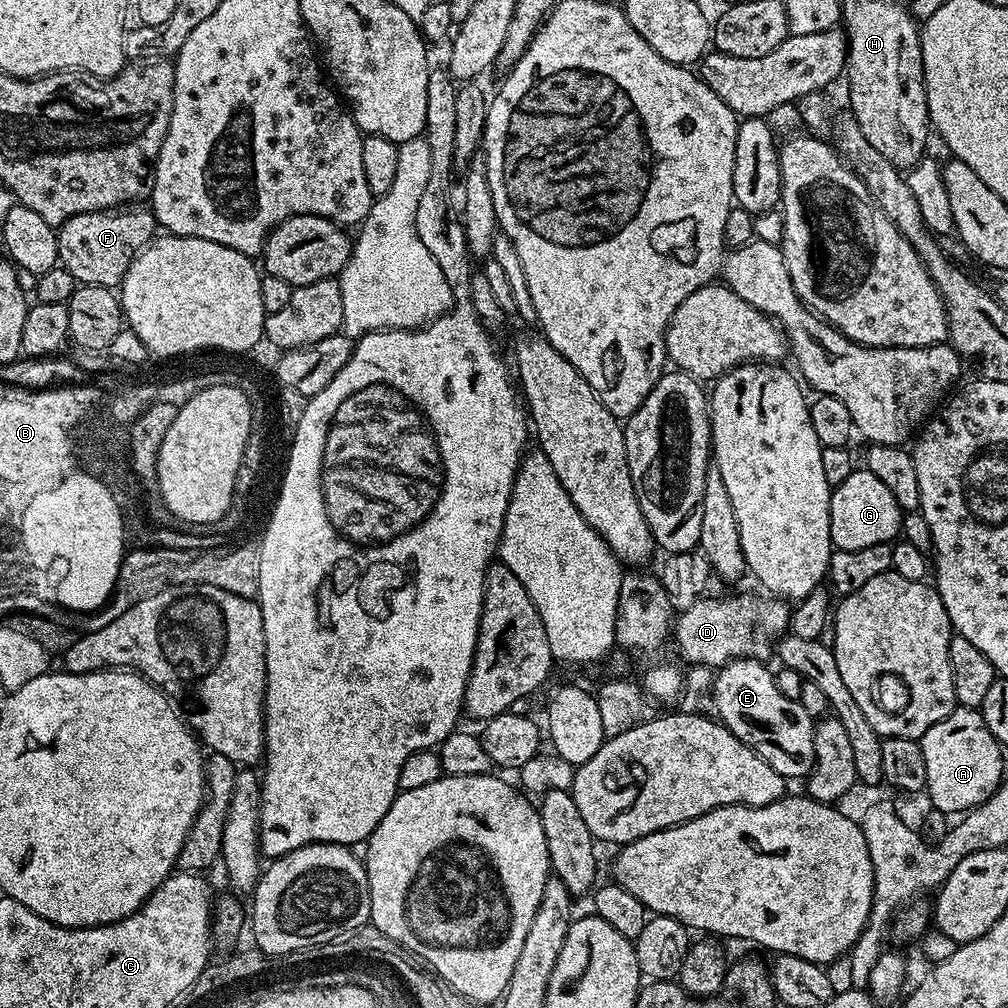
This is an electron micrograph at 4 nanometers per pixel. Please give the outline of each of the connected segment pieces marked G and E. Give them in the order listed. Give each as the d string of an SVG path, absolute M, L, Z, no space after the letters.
M853 470L846 482L832 488L830 498L830 538L833 549L862 550L862 546L878 546L893 539L892 532L902 528L902 510L886 490L886 485L867 470Z
M732 660L713 679L712 704L721 723L738 739L750 745L762 759L785 778L807 777L812 771L814 717L806 714L799 700L786 698L778 689L773 671L763 661Z

